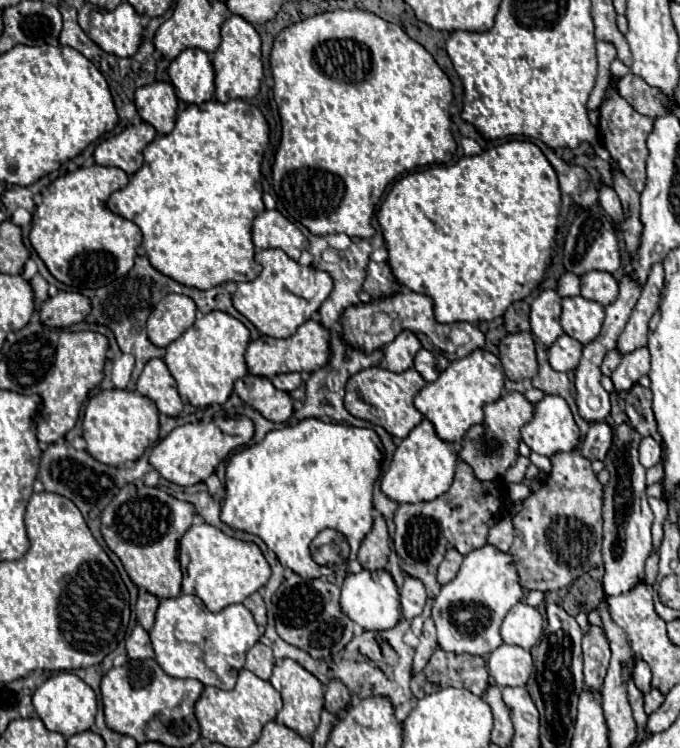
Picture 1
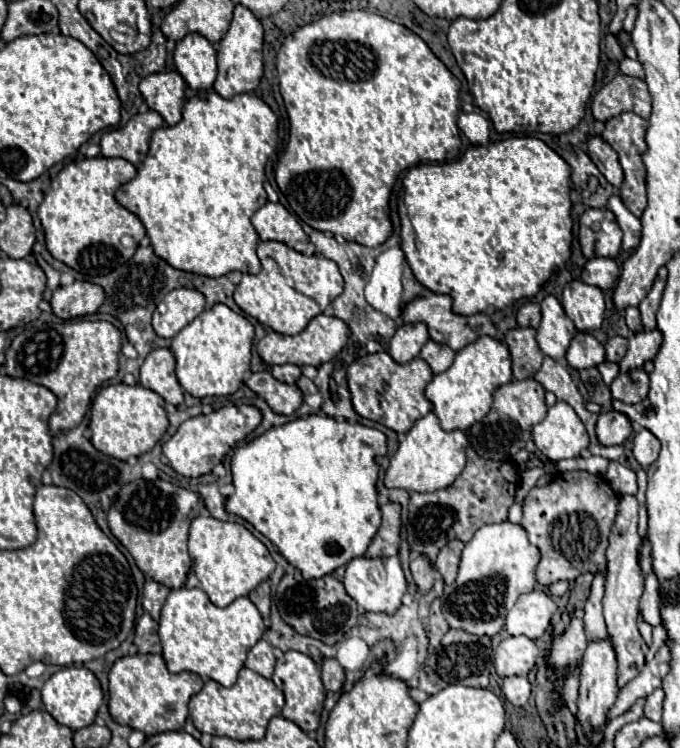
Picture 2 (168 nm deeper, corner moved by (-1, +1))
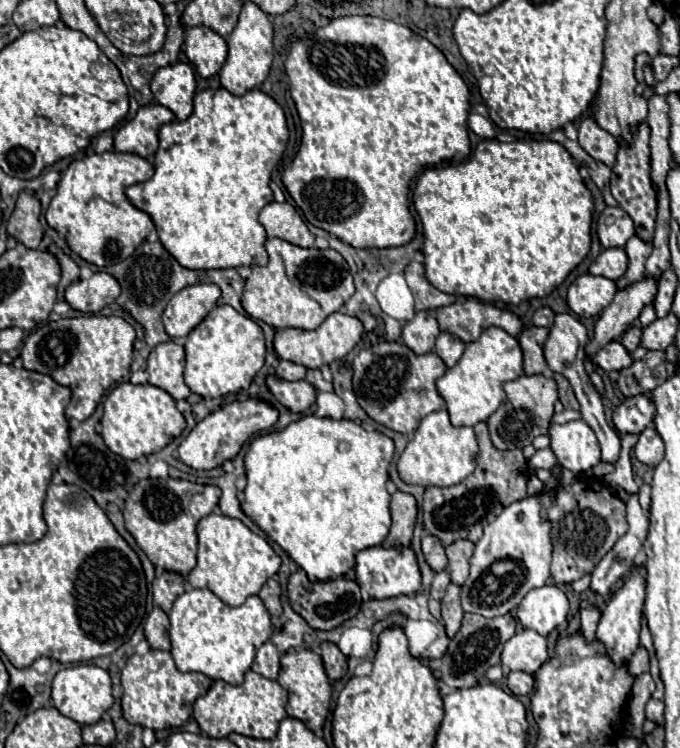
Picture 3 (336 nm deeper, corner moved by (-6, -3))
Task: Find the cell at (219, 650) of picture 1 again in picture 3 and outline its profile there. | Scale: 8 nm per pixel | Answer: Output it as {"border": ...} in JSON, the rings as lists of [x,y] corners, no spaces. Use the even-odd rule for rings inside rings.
{"border":[[[190,589],[182,593],[170,611],[172,659],[178,671],[200,671],[210,679],[222,679],[230,685],[242,685],[256,649],[270,639],[272,623],[258,595],[250,595],[242,605],[230,607],[210,589]]]}

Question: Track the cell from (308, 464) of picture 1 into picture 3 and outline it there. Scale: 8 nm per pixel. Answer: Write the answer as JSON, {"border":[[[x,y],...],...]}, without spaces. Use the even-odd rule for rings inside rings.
{"border":[[[304,415],[302,419],[290,423],[286,429],[260,435],[260,437],[256,437],[252,441],[252,445],[250,445],[248,453],[246,453],[246,459],[244,459],[248,485],[244,489],[242,511],[306,571],[310,581],[330,581],[330,579],[336,579],[336,577],[348,573],[350,569],[354,569],[358,551],[380,545],[386,539],[388,531],[390,531],[390,493],[386,491],[386,481],[388,481],[388,465],[392,461],[392,455],[394,455],[394,441],[390,437],[378,433],[378,431],[366,431],[358,423],[354,423],[350,419],[336,421],[336,419],[330,419],[330,417]]]}

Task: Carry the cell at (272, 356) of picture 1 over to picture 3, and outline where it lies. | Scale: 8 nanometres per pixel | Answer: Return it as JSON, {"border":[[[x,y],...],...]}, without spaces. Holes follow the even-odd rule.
{"border":[[[332,313],[314,331],[304,331],[304,329],[280,329],[280,331],[276,331],[274,349],[276,349],[280,359],[296,361],[298,365],[304,365],[308,369],[320,369],[322,365],[328,365],[336,359],[346,357],[360,341],[362,331],[364,331],[364,327],[356,317],[346,315],[346,313]]]}

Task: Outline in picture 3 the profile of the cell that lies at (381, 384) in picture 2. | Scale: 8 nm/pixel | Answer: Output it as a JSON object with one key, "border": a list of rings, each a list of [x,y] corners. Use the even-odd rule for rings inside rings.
{"border":[[[382,341],[376,347],[362,349],[354,363],[354,393],[360,407],[380,425],[410,435],[416,431],[422,417],[444,409],[444,399],[436,391],[436,379],[448,369],[434,353],[416,355],[402,341]]]}

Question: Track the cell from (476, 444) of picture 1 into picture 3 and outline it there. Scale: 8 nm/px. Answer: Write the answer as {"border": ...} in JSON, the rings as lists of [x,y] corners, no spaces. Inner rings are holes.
{"border":[[[522,375],[504,383],[504,391],[506,401],[488,419],[490,437],[496,449],[522,449],[532,443],[536,435],[540,435],[540,429],[542,433],[548,433],[548,425],[554,415],[554,403],[558,401],[558,385],[554,379],[546,379],[544,375]]]}

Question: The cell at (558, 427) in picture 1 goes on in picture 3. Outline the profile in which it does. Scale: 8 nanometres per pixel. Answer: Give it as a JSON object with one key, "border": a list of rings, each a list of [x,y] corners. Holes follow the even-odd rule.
{"border":[[[582,421],[550,425],[550,449],[558,463],[574,473],[584,473],[600,463],[600,445],[594,431]]]}

